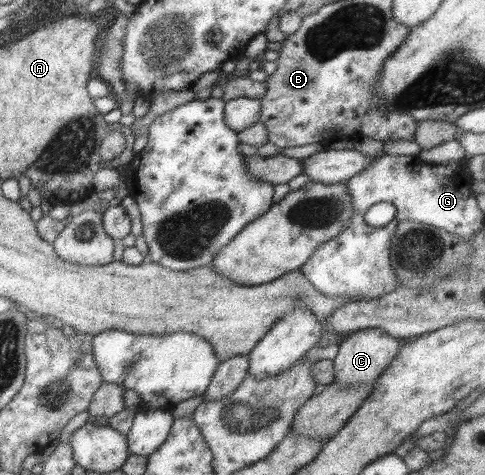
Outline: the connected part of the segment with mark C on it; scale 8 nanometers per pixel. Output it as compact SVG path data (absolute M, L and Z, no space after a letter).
M368 328L346 335L338 345L338 353L332 359L333 384L339 388L355 388L357 384L373 382L386 369L387 364L397 355L400 339L389 336L378 328Z

